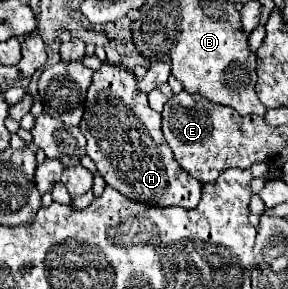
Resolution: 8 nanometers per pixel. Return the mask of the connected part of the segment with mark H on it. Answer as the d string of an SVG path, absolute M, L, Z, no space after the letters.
M104 61L94 73L86 95L80 131L88 141L86 153L94 161L98 173L110 187L118 189L128 199L160 207L178 205L192 209L198 205L202 183L180 169L172 157L162 135L160 113L150 109L148 93L140 93L138 77L126 67Z

